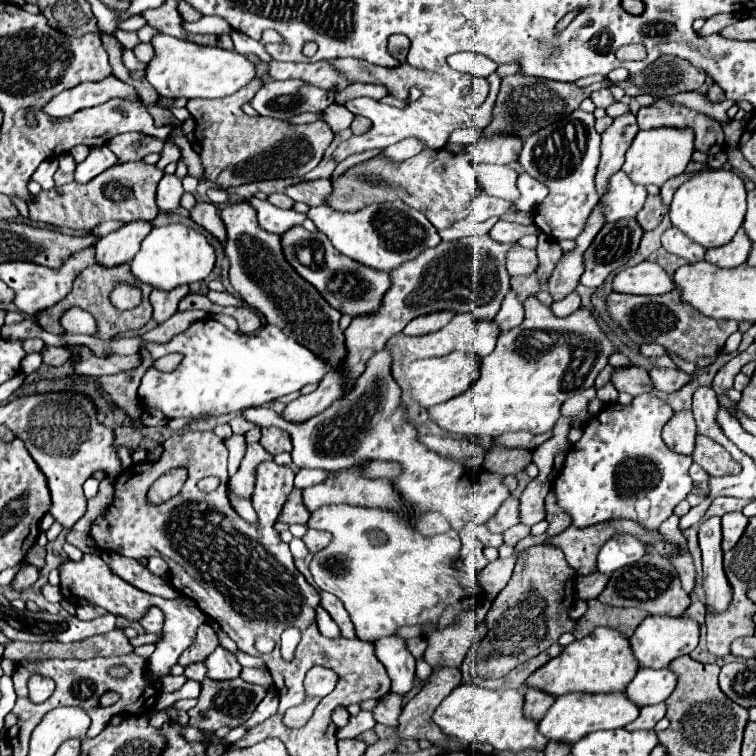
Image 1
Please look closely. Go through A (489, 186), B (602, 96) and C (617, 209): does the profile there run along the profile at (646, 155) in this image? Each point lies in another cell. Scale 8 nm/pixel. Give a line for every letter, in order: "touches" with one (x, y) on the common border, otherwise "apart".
A: apart
B: apart
C: touches (631, 180)

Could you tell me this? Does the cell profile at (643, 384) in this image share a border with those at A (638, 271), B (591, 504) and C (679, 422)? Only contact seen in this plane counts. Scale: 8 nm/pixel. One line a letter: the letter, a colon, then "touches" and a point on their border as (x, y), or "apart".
A: apart
B: touches (641, 393)
C: apart

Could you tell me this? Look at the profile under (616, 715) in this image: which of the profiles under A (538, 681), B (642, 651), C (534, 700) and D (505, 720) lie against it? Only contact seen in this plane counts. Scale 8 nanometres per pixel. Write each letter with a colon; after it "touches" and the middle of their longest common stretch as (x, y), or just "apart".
A: touches (589, 693)
B: apart
C: touches (547, 710)
D: touches (541, 733)

